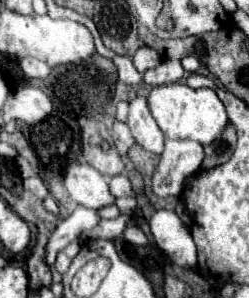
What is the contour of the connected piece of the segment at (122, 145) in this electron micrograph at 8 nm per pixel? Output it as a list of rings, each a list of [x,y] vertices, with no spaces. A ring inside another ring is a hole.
[[[115,120],[115,124],[113,124],[113,142],[115,142],[119,154],[121,156],[127,156],[127,152],[133,146],[135,140],[133,140],[133,136],[129,132],[129,126],[125,122],[117,122]]]

